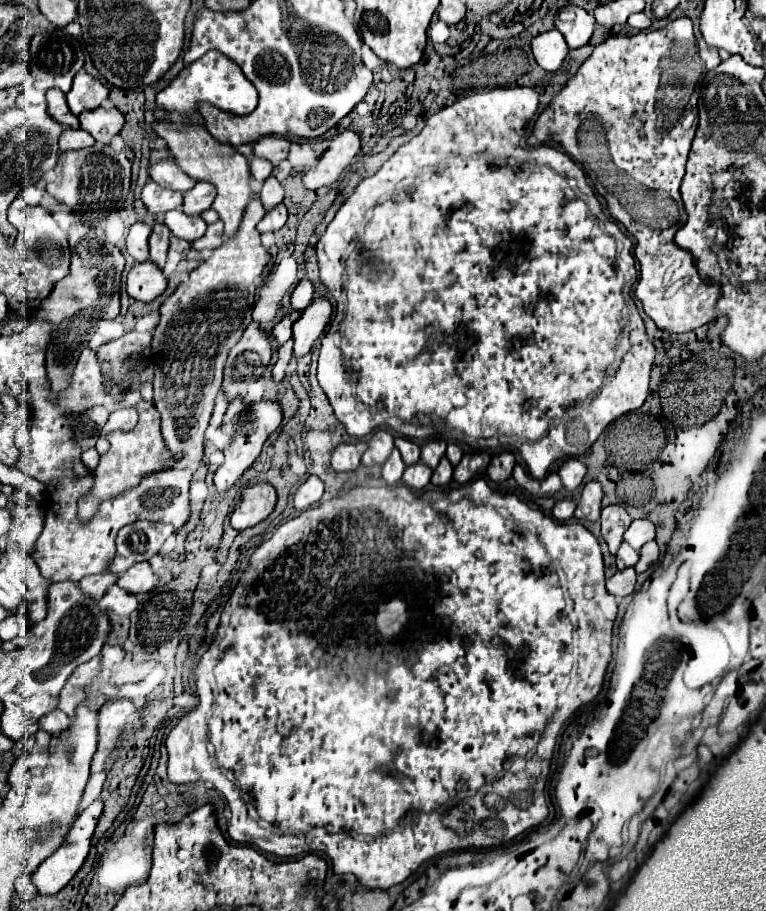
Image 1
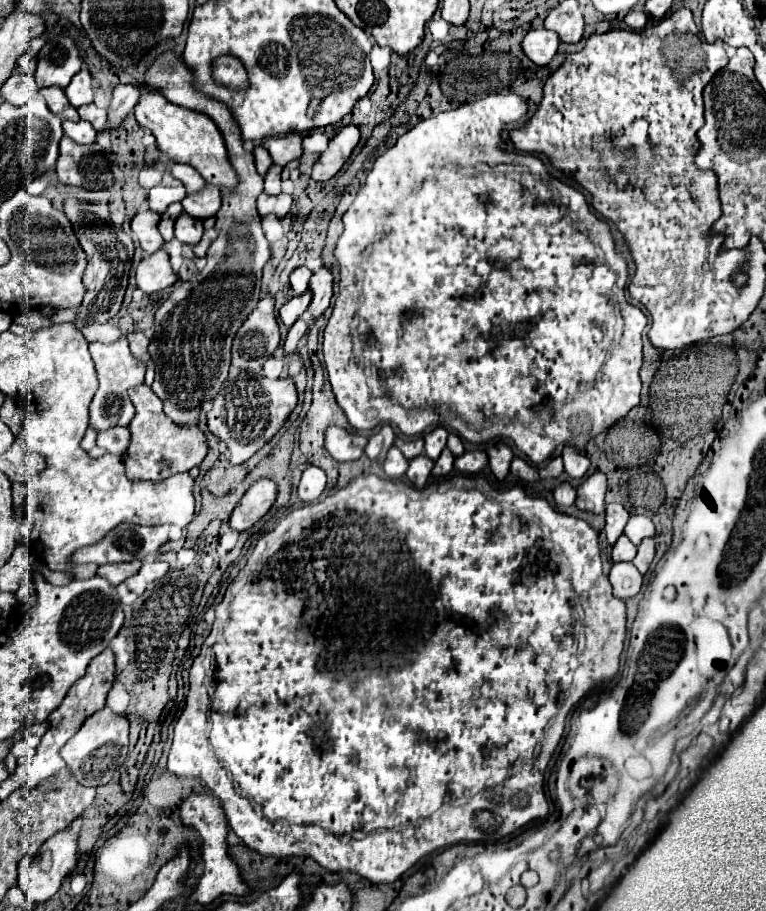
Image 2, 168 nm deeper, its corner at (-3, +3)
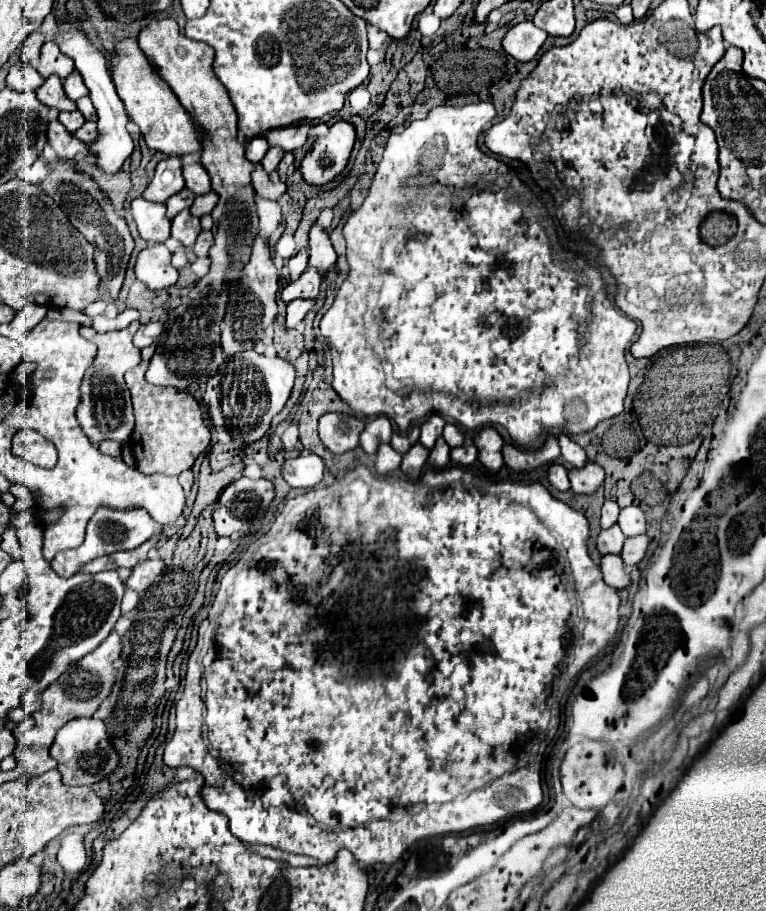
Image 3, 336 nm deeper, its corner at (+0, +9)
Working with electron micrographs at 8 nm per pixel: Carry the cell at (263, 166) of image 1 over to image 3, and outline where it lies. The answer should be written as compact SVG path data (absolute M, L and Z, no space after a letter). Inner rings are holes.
M255 137L247 143L247 149L245 149L245 157L251 161L251 163L259 163L263 159L263 155L267 153L269 145L267 145L267 139L265 137Z

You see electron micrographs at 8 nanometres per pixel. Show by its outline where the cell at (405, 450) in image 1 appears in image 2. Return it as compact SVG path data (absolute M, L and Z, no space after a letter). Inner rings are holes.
M398 437L394 441L394 445L402 451L402 455L406 459L414 459L422 453L422 445L424 445L424 439L422 437Z

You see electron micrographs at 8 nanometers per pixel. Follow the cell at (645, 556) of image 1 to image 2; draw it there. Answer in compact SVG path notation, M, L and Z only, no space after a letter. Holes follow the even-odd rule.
M646 539L646 541L642 541L640 545L638 545L638 555L634 557L634 565L636 565L636 569L640 571L640 573L646 573L648 571L648 567L650 567L650 563L652 563L652 559L654 559L654 539Z

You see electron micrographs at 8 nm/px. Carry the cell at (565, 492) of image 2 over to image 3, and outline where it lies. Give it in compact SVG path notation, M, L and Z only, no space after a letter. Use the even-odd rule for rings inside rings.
M551 465L547 473L549 483L559 489L559 491L569 491L569 479L567 479L567 469L563 465Z

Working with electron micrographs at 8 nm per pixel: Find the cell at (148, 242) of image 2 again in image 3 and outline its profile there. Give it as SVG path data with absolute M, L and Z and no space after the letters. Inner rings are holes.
M135 199L131 203L131 211L139 229L139 235L147 243L163 243L171 235L171 221L165 215L163 203L153 203L145 199Z

